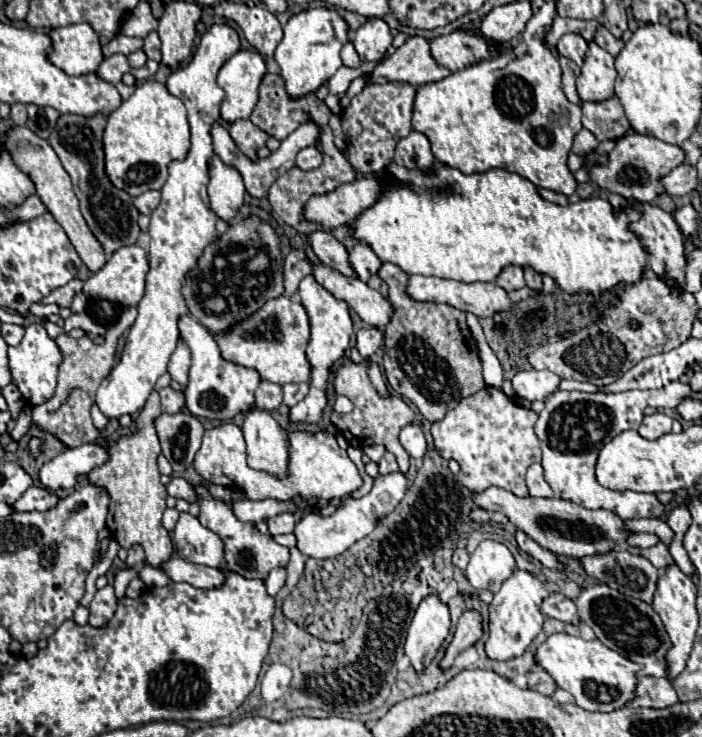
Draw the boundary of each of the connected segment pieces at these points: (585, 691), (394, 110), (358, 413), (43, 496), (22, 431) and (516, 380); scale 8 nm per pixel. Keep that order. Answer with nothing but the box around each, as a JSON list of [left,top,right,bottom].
[[534,633,640,713],[342,83,416,175],[332,361,414,473],[12,487,60,511],[10,407,32,441],[512,369,560,401]]

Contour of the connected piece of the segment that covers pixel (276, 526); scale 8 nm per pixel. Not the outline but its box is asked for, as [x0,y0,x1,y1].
[268,512,294,535]

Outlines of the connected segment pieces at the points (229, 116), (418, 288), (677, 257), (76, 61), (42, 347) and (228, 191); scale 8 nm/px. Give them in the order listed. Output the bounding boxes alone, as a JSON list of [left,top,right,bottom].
[[218,51,266,123],[408,275,514,317],[630,203,686,291],[48,23,104,75],[8,323,62,407],[208,153,246,221]]

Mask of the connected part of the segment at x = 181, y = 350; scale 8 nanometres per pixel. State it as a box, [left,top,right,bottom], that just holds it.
[168,341,190,387]

